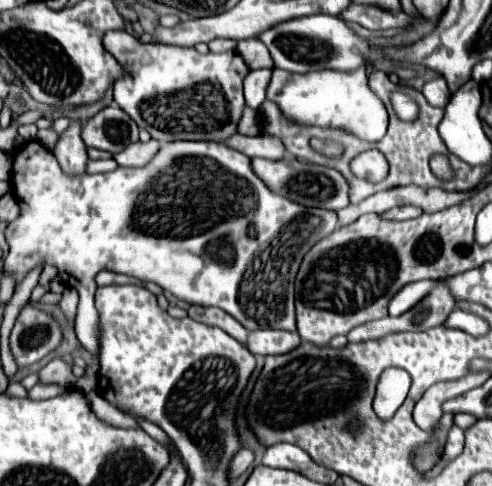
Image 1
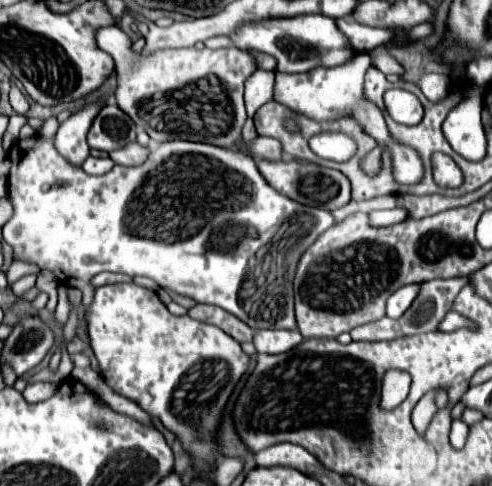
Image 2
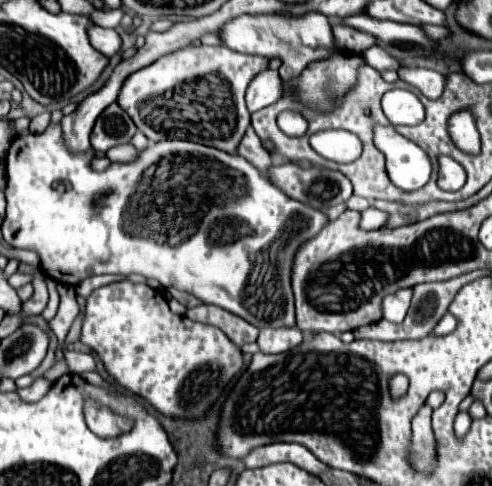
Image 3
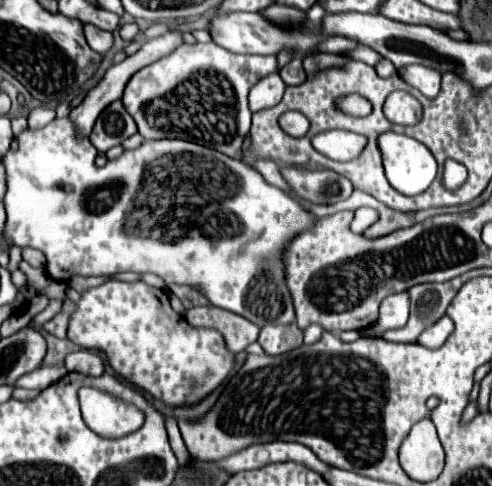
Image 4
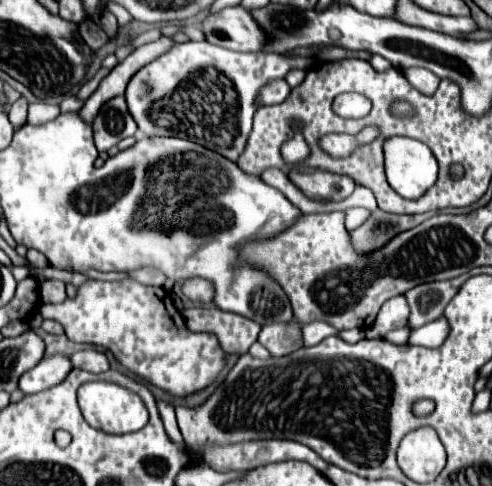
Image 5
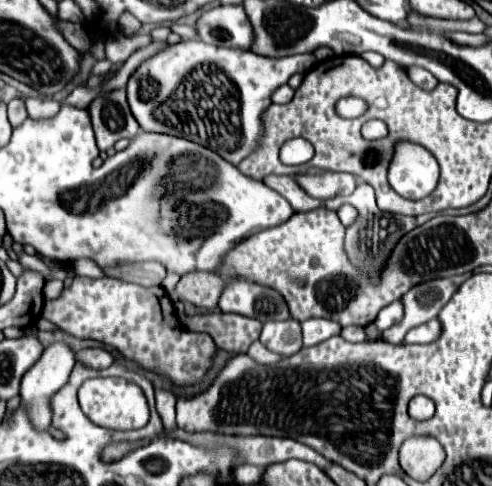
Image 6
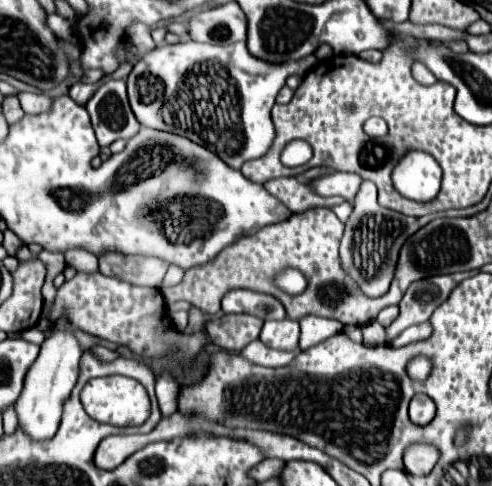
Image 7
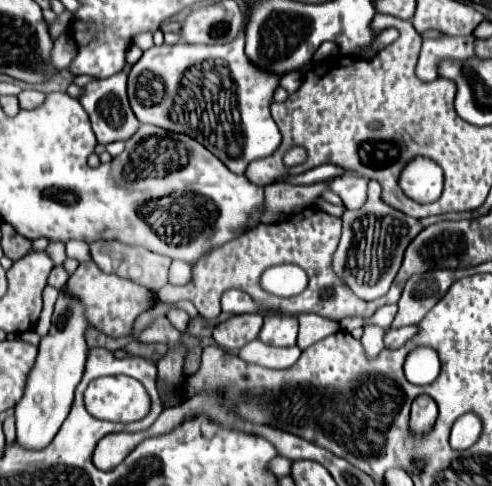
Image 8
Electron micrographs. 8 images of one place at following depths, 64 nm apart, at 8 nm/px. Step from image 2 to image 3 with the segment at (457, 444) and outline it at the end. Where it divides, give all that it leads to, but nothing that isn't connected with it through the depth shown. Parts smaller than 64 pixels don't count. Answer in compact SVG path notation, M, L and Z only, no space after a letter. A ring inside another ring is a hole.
M464 410L464 412L460 412L460 414L456 416L454 430L456 430L456 436L458 436L458 438L462 438L462 436L468 432L468 428L470 428L470 422L472 422L472 418L470 418L468 410Z

